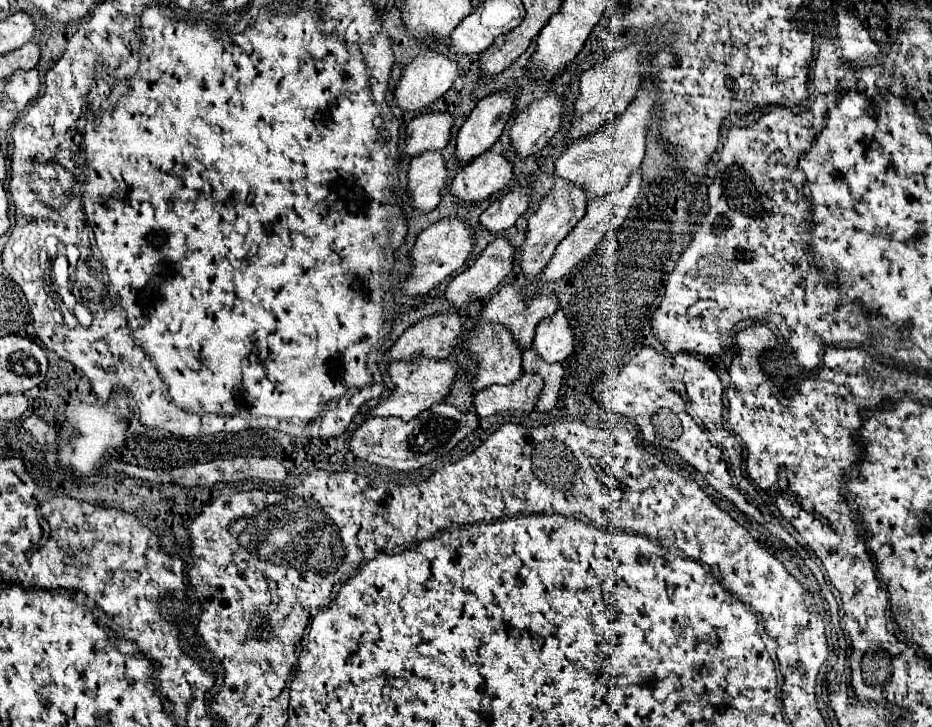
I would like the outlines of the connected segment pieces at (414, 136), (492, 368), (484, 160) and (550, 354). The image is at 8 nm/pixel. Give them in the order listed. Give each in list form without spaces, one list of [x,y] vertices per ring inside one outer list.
[[[449,112],[419,114],[407,124],[405,152],[409,156],[421,154],[423,150],[439,150],[449,144],[453,128],[453,116]]]
[[[481,322],[467,336],[465,342],[467,342],[467,348],[473,354],[477,354],[477,362],[479,362],[479,372],[477,372],[477,376],[473,380],[475,390],[487,388],[491,384],[511,384],[511,382],[521,378],[521,374],[523,374],[523,366],[521,366],[523,348],[519,346],[515,336],[505,326],[501,326],[497,322]]]
[[[491,148],[465,164],[451,184],[451,194],[473,204],[503,190],[513,178],[513,164],[501,150]]]
[[[559,308],[553,316],[539,322],[531,346],[547,362],[563,362],[575,350],[575,334],[567,314]]]

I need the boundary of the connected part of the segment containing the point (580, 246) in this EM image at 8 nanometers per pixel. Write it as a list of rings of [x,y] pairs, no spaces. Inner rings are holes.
[[[635,170],[635,172],[629,176],[629,184],[627,184],[621,192],[611,194],[611,198],[595,198],[595,200],[591,200],[591,202],[587,204],[587,212],[585,212],[583,220],[579,220],[577,226],[569,232],[569,236],[557,246],[557,252],[553,254],[551,264],[545,266],[541,280],[547,282],[547,284],[557,282],[561,276],[569,274],[569,270],[571,270],[573,266],[577,266],[583,258],[587,258],[587,256],[597,248],[597,244],[599,244],[609,232],[619,230],[621,224],[623,224],[623,220],[627,218],[627,214],[629,214],[629,210],[631,210],[631,206],[633,206],[633,202],[635,202],[635,198],[637,198],[637,194],[639,194],[639,188],[641,188],[641,170]]]

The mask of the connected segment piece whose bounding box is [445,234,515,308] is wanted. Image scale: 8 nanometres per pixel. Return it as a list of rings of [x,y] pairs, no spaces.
[[[499,234],[481,252],[481,256],[475,260],[473,266],[469,266],[465,272],[453,278],[453,282],[445,292],[445,298],[457,308],[469,304],[471,300],[487,298],[501,284],[501,280],[513,270],[511,266],[513,260],[515,260],[513,242],[505,234]]]

